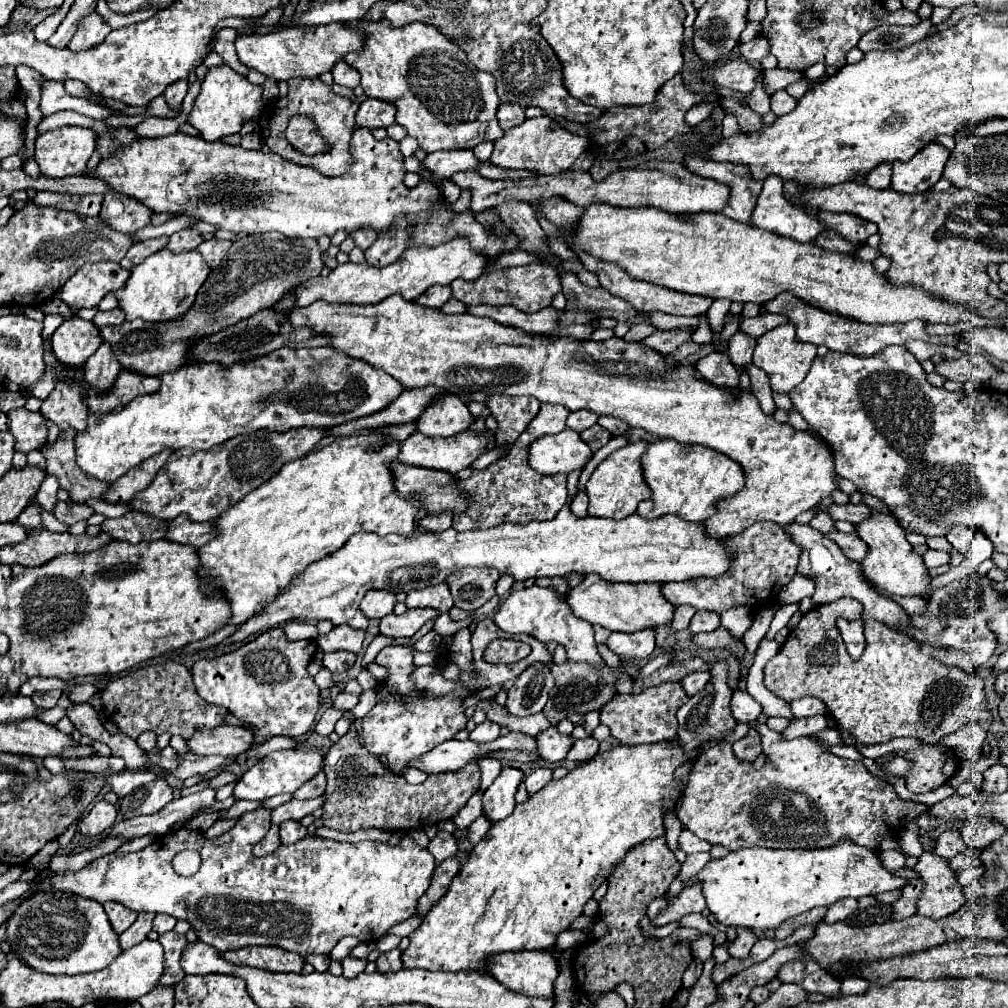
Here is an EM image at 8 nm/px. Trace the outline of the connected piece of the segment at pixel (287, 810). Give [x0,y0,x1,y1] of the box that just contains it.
[273,797,325,825]

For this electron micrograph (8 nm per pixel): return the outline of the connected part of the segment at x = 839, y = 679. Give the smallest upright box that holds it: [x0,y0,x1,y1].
[765,597,993,795]

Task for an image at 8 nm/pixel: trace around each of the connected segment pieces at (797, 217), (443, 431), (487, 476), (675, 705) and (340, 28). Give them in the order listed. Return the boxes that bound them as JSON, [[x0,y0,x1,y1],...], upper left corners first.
[[751,175,825,243],[415,395,475,437],[453,404,569,531],[601,683,687,745],[235,23,363,81]]

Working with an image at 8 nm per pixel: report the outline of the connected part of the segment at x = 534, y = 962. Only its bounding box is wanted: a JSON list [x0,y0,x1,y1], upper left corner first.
[485,951,557,997]

